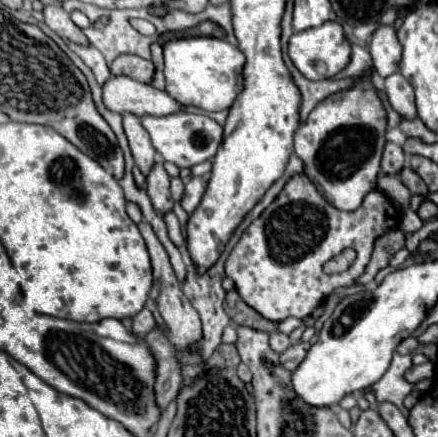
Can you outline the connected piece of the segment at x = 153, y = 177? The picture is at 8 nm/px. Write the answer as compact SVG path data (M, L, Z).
M156 163L152 167L152 171L146 177L146 193L154 205L154 209L164 215L166 211L172 209L174 199L170 195L170 177L166 173L166 169L162 167L162 163Z

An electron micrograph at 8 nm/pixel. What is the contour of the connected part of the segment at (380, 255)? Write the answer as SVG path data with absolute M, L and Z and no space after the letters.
M394 229L394 231L386 231L382 237L378 237L378 239L376 239L376 245L374 245L372 259L370 259L364 275L362 275L356 283L358 283L358 285L368 285L368 283L374 279L374 275L376 275L382 267L388 265L390 257L404 247L404 243L406 243L404 233L398 233L396 229Z

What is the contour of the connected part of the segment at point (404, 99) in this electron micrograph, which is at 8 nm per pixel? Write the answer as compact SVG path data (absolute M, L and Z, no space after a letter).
M394 73L384 83L384 93L392 105L392 109L402 115L404 119L416 119L416 103L414 103L414 89L400 73Z

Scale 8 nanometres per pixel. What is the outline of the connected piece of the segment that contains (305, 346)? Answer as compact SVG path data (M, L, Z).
M304 341L288 347L288 349L280 354L279 361L281 366L288 369L288 371L294 371L300 365L300 361L306 357L308 349L310 349L310 343L304 343Z

